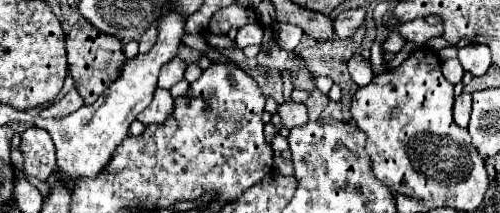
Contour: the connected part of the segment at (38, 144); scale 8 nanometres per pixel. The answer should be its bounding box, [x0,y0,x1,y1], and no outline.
[19,127,55,181]

